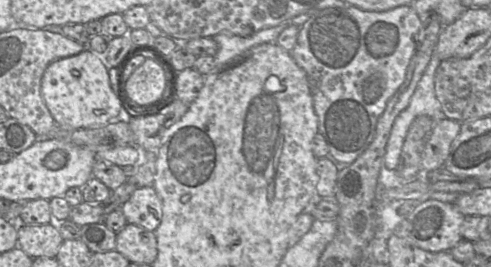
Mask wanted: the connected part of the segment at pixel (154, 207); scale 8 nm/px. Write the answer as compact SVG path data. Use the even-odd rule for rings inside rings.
M152 185L135 190L120 209L127 223L149 231L154 231L162 219L162 201Z

